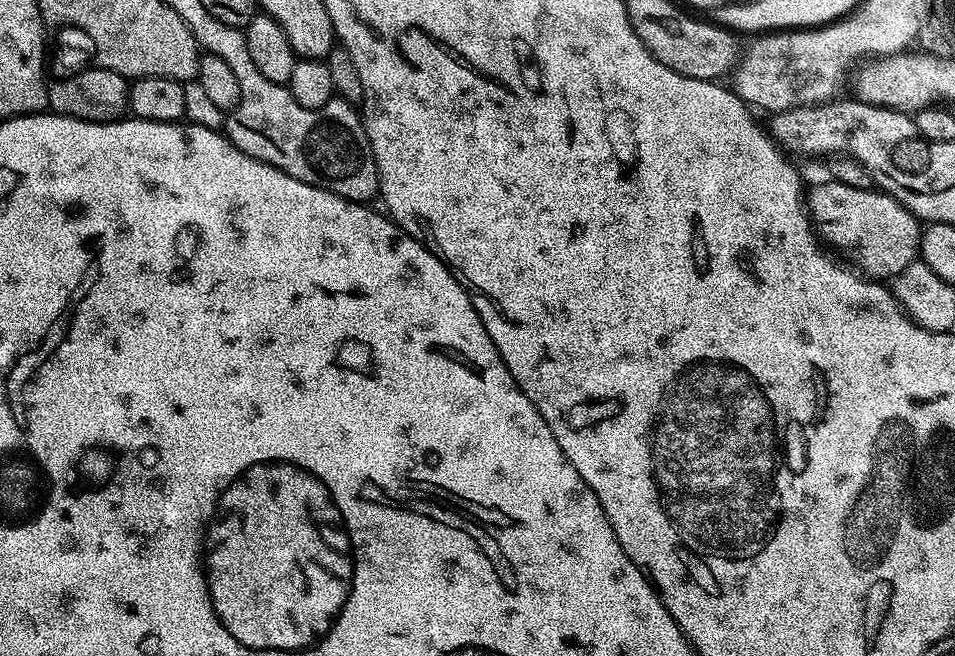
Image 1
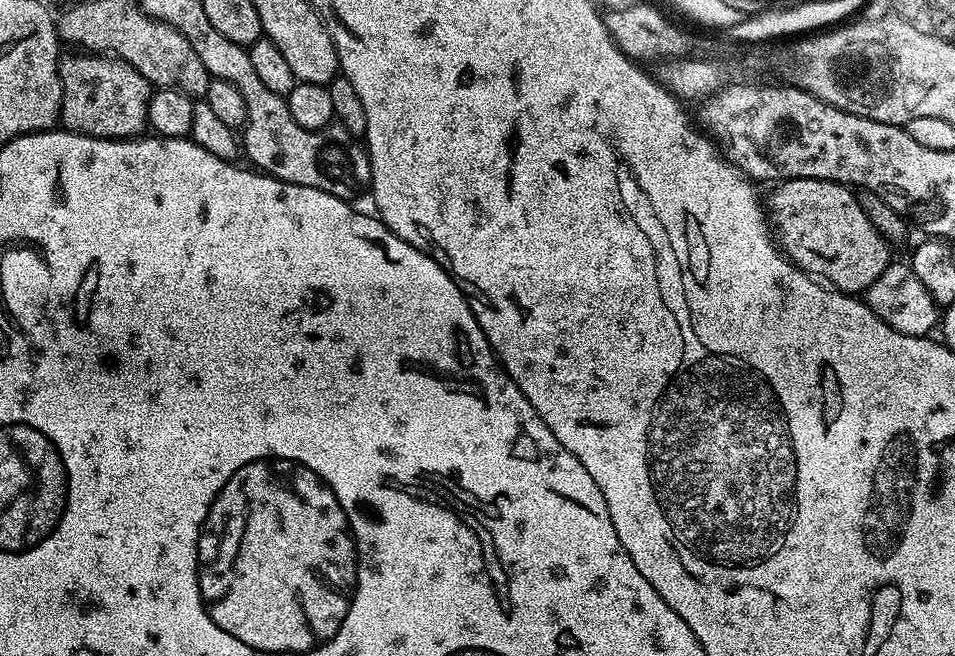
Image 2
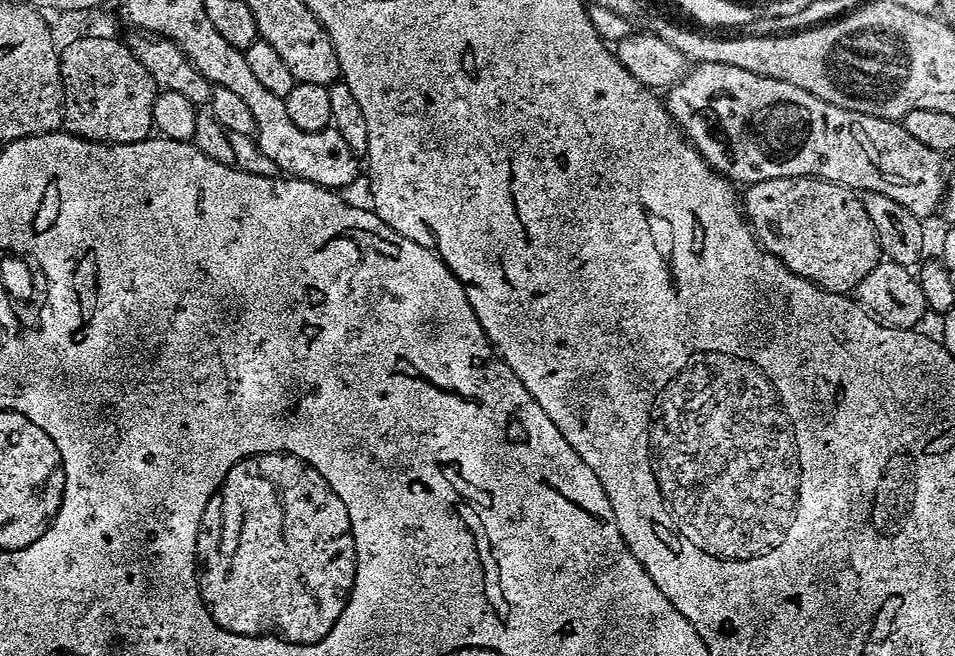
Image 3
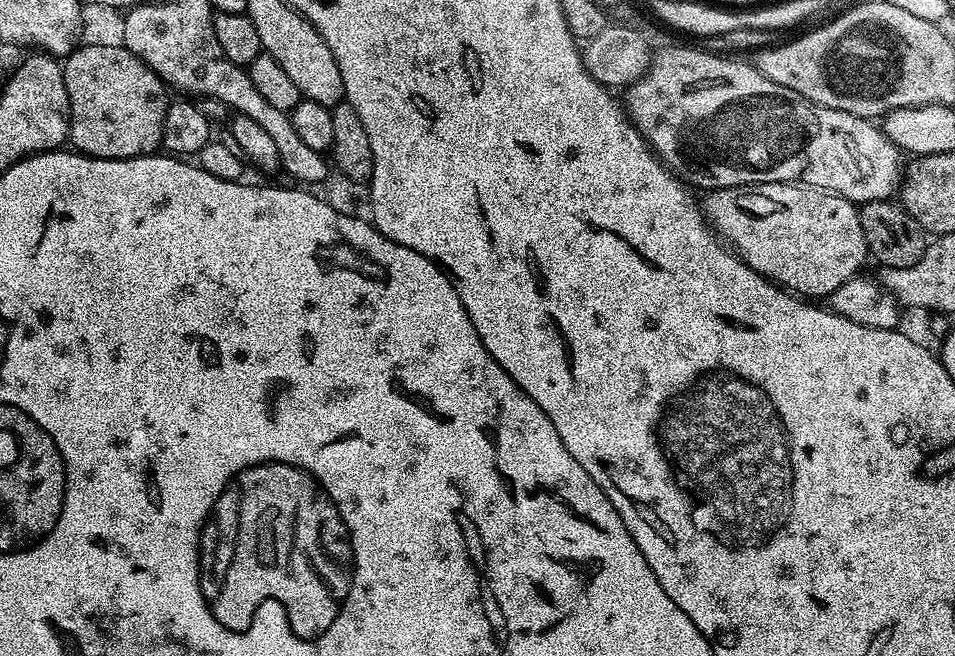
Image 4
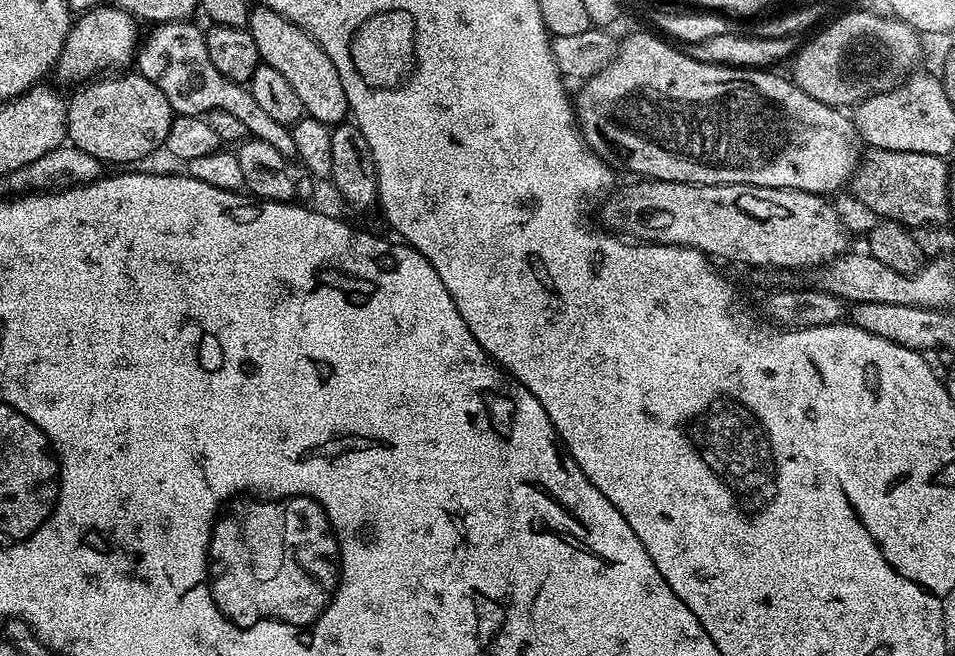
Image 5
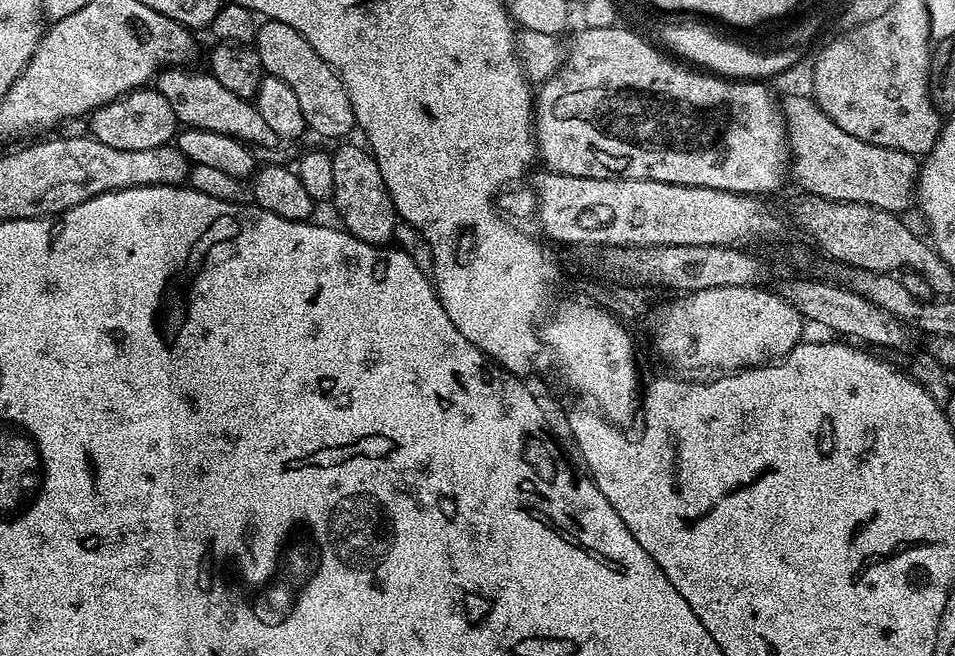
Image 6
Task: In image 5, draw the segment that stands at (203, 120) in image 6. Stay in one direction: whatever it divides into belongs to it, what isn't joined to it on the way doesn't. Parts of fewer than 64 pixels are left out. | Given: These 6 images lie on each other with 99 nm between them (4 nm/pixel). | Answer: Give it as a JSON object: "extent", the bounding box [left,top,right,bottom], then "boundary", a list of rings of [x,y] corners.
{"extent":[134,20,295,158],"boundary":[[[180,20],[176,24],[158,24],[151,29],[148,37],[143,37],[134,57],[135,71],[142,73],[162,94],[166,94],[166,102],[170,102],[176,116],[207,117],[209,112],[225,112],[234,114],[246,125],[249,137],[262,142],[270,142],[278,154],[286,158],[295,157],[294,138],[291,127],[274,122],[274,118],[263,112],[258,106],[254,94],[245,85],[230,82],[226,74],[222,74],[210,62],[210,50],[206,50],[205,29],[199,28],[196,22]]]}

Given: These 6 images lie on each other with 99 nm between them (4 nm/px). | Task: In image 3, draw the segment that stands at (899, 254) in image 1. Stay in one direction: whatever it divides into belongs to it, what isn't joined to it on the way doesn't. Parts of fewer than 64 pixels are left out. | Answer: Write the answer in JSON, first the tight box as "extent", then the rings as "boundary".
{"extent":[743,176,881,293],"boundary":[[[787,176],[749,184],[743,192],[744,219],[757,244],[778,257],[795,276],[813,280],[819,288],[851,293],[881,259],[870,218],[851,188],[818,176]]]}

